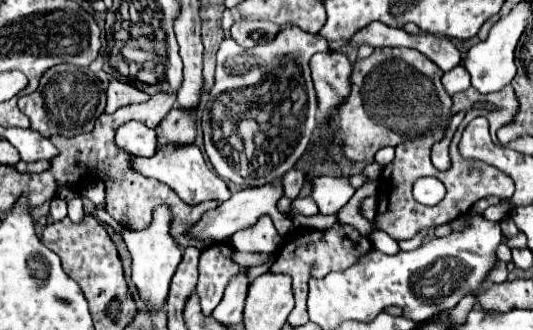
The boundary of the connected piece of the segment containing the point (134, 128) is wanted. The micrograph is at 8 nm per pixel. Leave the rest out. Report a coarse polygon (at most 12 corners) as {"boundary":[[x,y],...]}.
{"boundary":[[141,122],[117,130],[115,144],[133,156],[153,156],[157,132]]}

